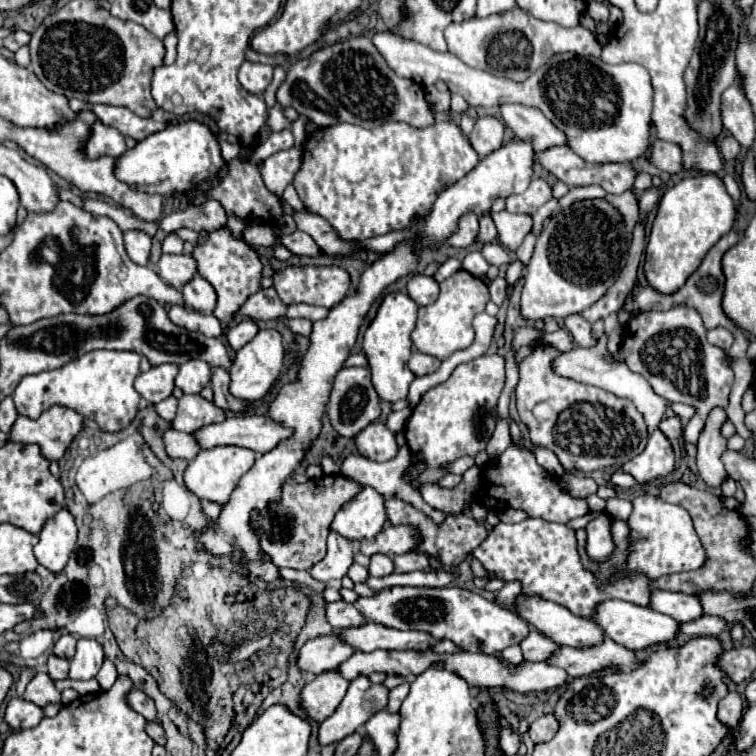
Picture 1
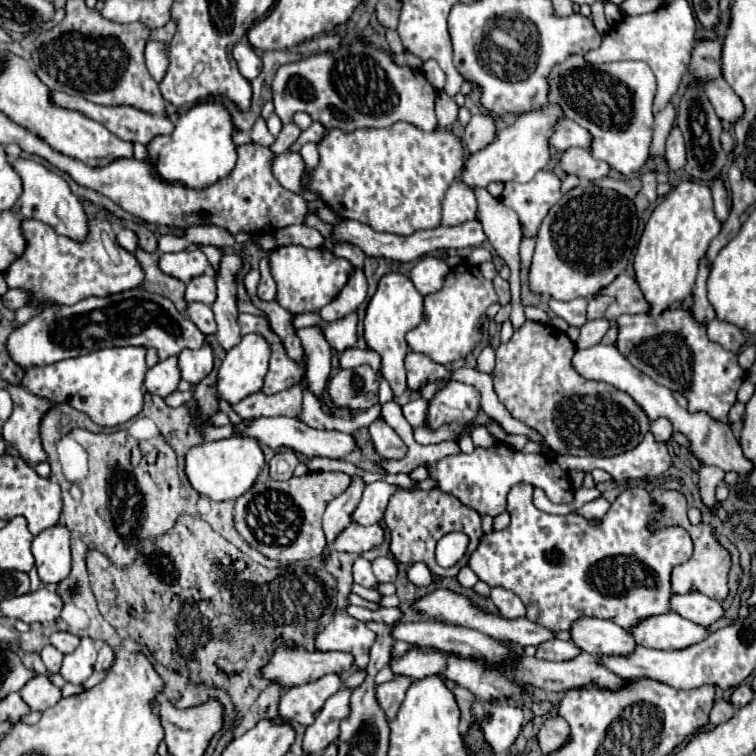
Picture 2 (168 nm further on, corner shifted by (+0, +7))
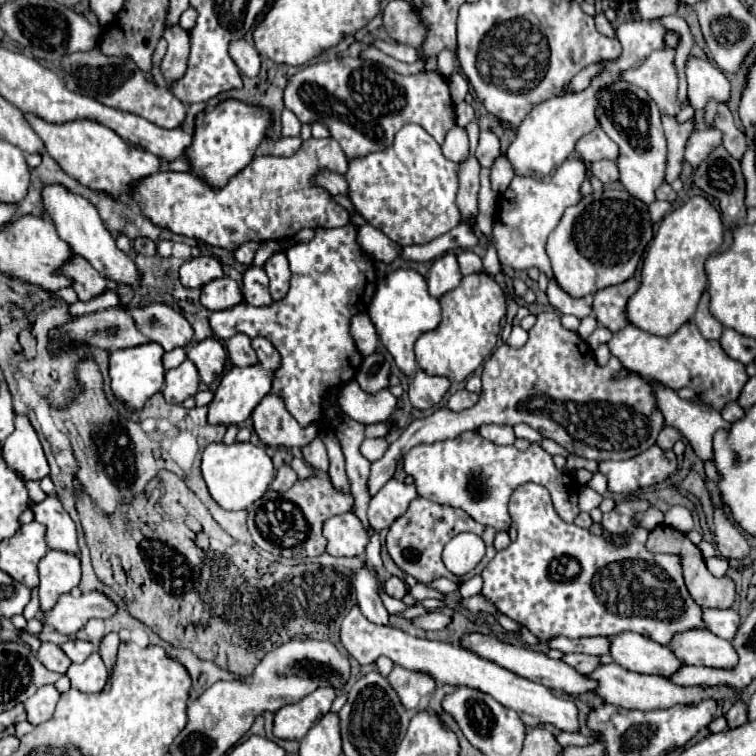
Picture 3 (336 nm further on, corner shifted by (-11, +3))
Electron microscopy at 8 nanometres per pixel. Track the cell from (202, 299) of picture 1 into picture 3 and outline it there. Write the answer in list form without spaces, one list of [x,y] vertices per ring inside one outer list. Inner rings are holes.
[[[219,277],[201,289],[201,303],[209,311],[223,311],[243,301],[239,285],[231,277]]]

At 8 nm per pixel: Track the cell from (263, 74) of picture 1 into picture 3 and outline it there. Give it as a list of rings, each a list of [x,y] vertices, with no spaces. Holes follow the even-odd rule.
[[[245,39],[231,41],[229,55],[241,73],[245,73],[247,77],[257,77],[259,67],[261,67],[261,57],[259,57],[257,49],[253,47],[253,43],[247,43]]]

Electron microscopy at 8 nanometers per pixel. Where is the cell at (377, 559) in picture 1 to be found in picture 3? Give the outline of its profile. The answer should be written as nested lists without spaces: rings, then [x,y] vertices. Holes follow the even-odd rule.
[[[389,577],[389,579],[385,581],[385,593],[391,595],[391,597],[395,597],[395,599],[403,599],[405,593],[407,593],[407,587],[405,587],[405,583],[403,583],[401,579]]]

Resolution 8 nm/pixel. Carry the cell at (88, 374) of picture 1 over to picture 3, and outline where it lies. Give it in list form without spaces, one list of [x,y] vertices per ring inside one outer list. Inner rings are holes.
[[[145,343],[129,349],[113,351],[109,357],[109,375],[111,375],[111,389],[115,397],[125,401],[131,409],[141,409],[145,401],[157,393],[165,381],[165,369],[163,369],[163,347],[157,343]]]

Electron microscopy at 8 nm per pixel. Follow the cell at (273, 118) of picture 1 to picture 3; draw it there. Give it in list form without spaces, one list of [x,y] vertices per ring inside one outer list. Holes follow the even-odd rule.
[[[289,109],[283,111],[281,121],[283,121],[283,135],[285,135],[285,137],[289,137],[289,135],[297,137],[297,135],[299,135],[299,131],[301,131],[301,123],[299,123],[299,119],[297,119]]]

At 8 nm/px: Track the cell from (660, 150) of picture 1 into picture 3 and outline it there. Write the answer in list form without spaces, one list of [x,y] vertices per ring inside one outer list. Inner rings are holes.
[[[709,127],[709,129],[703,129],[703,131],[695,131],[689,137],[689,141],[687,141],[685,161],[691,163],[693,167],[697,167],[721,143],[723,143],[723,133],[717,127]]]

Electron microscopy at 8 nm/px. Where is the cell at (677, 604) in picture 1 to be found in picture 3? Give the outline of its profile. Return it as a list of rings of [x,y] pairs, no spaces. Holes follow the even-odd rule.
[[[703,609],[703,621],[711,633],[731,641],[739,629],[739,613],[733,609]]]

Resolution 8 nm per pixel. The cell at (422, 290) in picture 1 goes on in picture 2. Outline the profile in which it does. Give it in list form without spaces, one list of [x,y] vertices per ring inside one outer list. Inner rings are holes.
[[[422,257],[410,271],[410,281],[414,283],[414,287],[422,293],[436,293],[442,289],[444,285],[444,277],[450,273],[450,267],[438,259],[438,257]]]

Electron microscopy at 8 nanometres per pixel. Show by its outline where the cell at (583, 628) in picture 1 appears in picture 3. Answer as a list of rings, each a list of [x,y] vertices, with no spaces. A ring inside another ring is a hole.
[[[621,633],[619,637],[613,637],[611,655],[615,663],[635,673],[671,677],[683,667],[669,647],[659,645],[639,633]]]

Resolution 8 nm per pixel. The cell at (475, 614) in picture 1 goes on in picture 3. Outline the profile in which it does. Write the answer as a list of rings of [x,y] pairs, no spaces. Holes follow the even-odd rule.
[[[555,637],[549,641],[551,649],[559,649],[563,653],[585,653],[585,655],[605,655],[611,649],[611,641],[607,637],[581,637],[567,639]]]

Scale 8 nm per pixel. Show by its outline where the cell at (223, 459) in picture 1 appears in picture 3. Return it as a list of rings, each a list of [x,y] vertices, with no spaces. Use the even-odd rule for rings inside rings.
[[[239,441],[233,445],[225,445],[225,443],[207,445],[203,451],[201,471],[211,497],[219,503],[219,507],[231,511],[247,509],[249,505],[253,505],[259,497],[265,495],[265,491],[269,489],[275,477],[271,457],[265,453],[265,449],[253,443],[239,443]]]

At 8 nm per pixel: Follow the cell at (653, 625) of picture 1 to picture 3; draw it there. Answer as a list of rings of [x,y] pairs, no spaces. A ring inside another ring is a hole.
[[[691,629],[687,633],[679,633],[669,647],[683,663],[689,665],[733,669],[739,659],[731,641],[713,635],[709,629]]]

